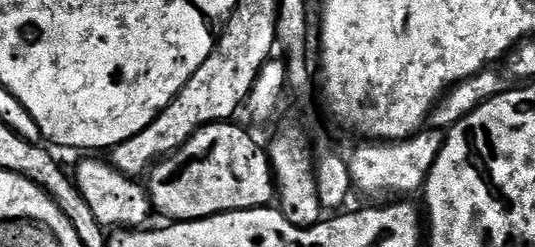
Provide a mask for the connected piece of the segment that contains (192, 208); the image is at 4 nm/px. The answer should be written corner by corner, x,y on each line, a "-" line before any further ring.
235,122
208,124
178,150
149,170
148,192
155,210
175,221
199,221
220,213
265,208
275,200
277,186
269,152

